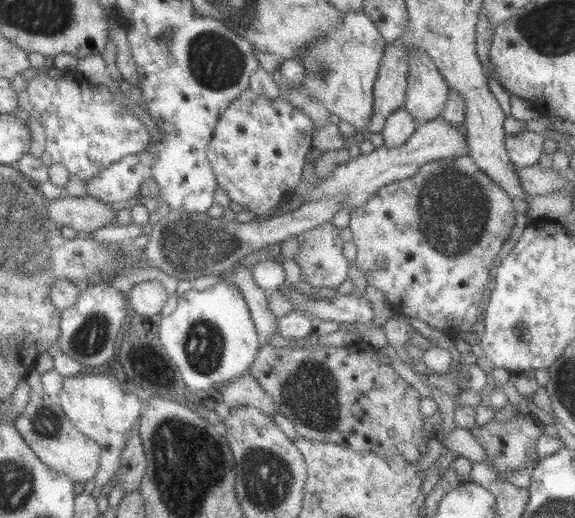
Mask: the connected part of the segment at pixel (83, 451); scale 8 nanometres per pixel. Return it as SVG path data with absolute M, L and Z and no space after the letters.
M31 371L28 383L32 387L31 399L23 413L16 419L21 434L28 440L30 447L53 470L64 472L76 483L95 481L103 463L104 448L91 437L85 435L73 424L68 412L62 404L61 396L49 395L43 385L43 375Z

